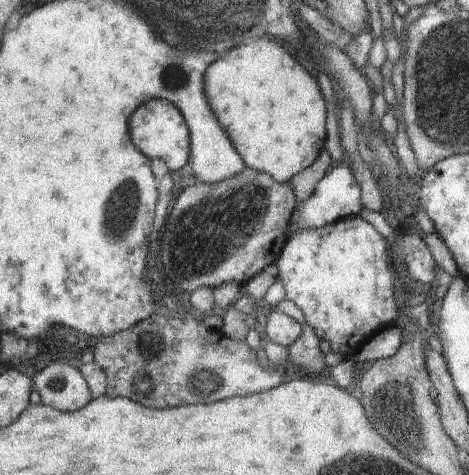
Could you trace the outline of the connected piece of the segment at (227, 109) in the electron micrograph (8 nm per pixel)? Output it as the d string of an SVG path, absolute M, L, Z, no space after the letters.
M251 37L245 45L232 48L227 55L213 61L205 69L203 84L210 111L246 167L271 176L279 184L289 183L296 174L311 166L324 149L327 139L326 109L318 81L273 38Z

